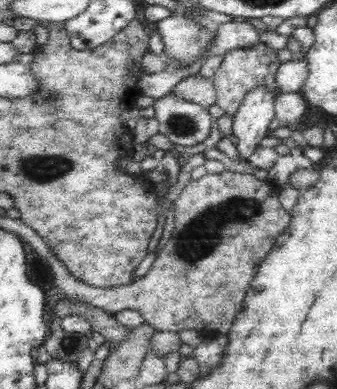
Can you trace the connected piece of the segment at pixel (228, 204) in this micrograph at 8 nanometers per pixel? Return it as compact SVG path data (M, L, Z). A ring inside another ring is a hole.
M228 171L220 174L207 173L202 178L190 181L175 200L174 230L165 248L158 253L150 271L130 284L96 288L75 280L60 260L49 265L54 273L55 284L62 295L92 305L106 314L115 316L124 310L134 310L142 315L144 322L158 332L197 330L204 337L226 335L232 326L233 318L241 310L245 300L248 282L256 274L256 266L272 251L277 235L280 235L290 222L290 212L280 205L280 188L268 181L259 180L253 174Z

